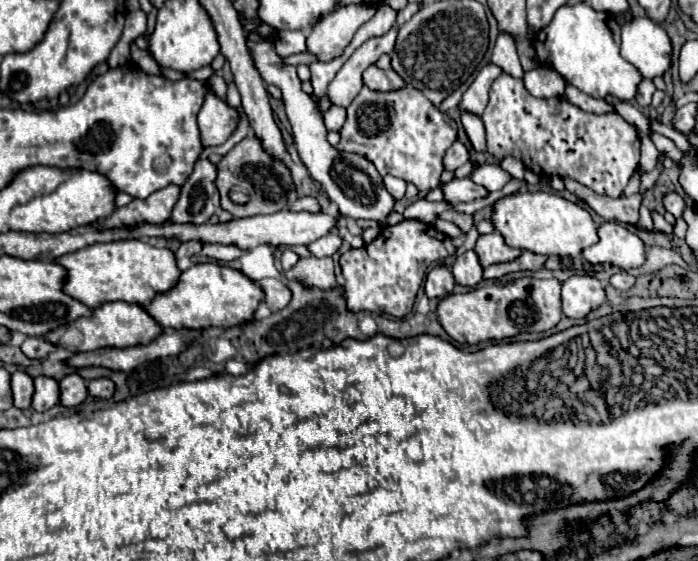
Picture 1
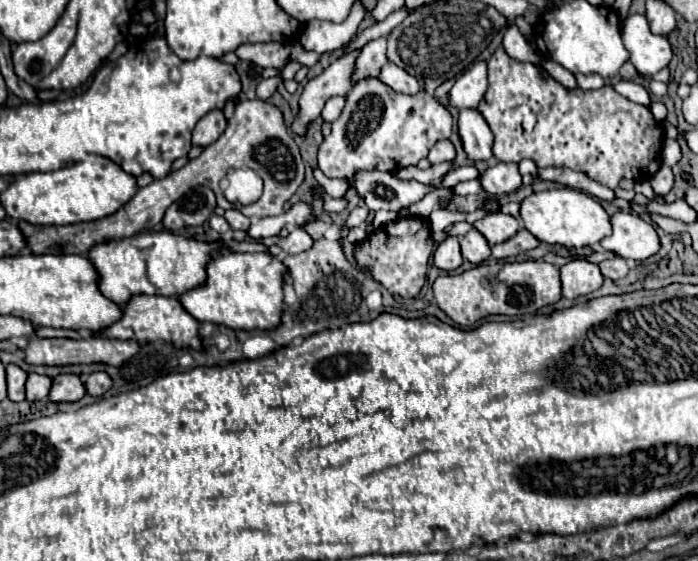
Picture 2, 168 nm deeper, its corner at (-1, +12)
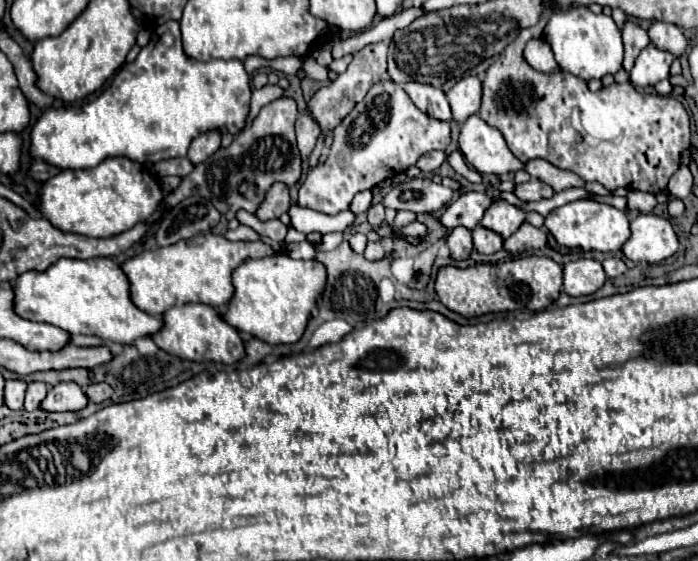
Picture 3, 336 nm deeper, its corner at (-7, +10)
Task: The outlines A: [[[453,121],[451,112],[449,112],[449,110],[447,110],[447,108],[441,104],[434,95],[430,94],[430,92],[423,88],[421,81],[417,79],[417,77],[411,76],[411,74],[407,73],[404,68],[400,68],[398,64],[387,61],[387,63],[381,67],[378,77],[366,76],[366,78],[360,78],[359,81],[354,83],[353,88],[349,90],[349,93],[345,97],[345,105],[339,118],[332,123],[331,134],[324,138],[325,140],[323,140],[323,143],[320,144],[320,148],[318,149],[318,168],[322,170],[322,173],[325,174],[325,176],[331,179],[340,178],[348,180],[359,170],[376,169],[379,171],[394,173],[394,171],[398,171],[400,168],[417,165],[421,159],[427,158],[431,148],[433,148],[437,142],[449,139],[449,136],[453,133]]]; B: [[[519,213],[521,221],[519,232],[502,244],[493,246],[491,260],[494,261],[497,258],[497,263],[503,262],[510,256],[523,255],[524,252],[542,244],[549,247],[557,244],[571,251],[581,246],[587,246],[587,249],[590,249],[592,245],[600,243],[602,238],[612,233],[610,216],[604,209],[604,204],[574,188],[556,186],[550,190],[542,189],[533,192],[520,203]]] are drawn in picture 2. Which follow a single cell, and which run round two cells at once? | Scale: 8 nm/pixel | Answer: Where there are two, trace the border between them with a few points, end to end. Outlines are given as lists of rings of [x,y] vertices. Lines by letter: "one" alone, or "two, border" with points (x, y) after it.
A: two, border (377, 78), (397, 92), (413, 94), (423, 88)
B: two, border (521, 226), (524, 226), (543, 243)

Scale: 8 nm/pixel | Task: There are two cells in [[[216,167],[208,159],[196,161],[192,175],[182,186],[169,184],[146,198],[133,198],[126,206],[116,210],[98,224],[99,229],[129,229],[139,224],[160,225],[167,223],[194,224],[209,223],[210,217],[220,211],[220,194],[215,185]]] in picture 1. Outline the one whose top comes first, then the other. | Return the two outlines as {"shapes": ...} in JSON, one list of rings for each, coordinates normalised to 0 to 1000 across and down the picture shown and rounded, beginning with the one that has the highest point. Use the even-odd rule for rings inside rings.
{"shapes":[[[[298,283],[281,287],[275,312],[259,332],[258,351],[244,383],[244,398],[299,398],[301,387],[315,376],[315,346],[308,330],[309,298]]],[[[242,328],[209,353],[191,353],[181,367],[166,374],[140,399],[142,408],[185,408],[199,399],[229,401],[244,390],[259,332]]]]}

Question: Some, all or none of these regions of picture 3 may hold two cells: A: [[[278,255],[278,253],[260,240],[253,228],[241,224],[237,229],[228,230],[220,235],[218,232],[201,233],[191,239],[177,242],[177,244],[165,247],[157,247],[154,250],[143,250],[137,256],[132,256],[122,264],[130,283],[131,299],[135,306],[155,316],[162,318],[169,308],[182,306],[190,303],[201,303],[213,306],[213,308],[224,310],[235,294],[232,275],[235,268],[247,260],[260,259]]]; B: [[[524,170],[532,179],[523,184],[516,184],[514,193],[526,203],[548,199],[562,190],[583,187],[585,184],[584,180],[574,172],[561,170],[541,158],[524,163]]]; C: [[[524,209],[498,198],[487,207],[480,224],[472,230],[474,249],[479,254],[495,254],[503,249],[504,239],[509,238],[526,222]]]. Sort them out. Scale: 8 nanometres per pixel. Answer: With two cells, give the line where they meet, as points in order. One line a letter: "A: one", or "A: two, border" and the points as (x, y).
A: two, border (221, 235), (232, 240), (259, 240)
B: two, border (532, 179), (538, 178), (555, 192)
C: two, border (480, 225), (496, 231), (504, 238)

